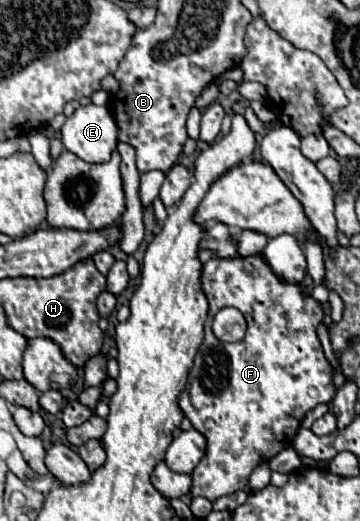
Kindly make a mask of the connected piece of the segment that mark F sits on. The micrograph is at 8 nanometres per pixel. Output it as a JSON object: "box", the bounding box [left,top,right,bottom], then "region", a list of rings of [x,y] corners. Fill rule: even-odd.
{"box":[179,253,335,501],"region":[[[261,253],[207,261],[201,271],[201,291],[209,301],[205,339],[197,351],[193,369],[189,373],[189,385],[179,395],[179,407],[183,415],[193,423],[193,427],[207,439],[207,453],[191,473],[191,495],[201,495],[209,501],[217,501],[223,495],[245,489],[251,471],[259,463],[265,463],[285,447],[291,447],[305,413],[319,403],[329,403],[335,395],[335,385],[333,367],[325,359],[317,337],[317,327],[319,323],[323,323],[323,309],[319,301],[311,295],[305,295],[303,285],[283,281],[267,265]],[[223,307],[235,307],[245,315],[247,333],[243,341],[223,343],[213,335],[213,317]]]}

